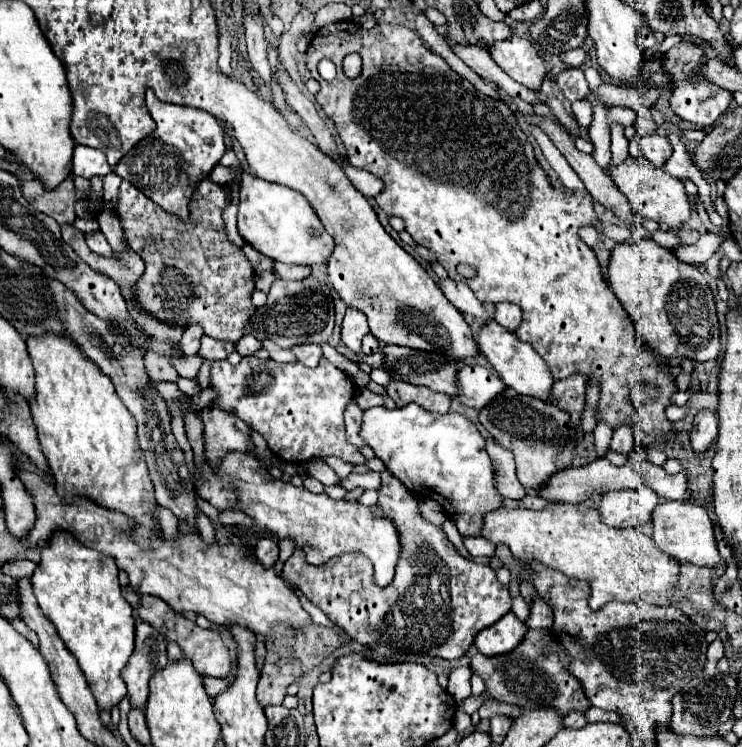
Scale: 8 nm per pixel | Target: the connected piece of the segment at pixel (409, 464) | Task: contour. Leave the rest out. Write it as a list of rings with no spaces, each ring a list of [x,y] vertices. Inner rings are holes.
[[[410,403],[396,409],[370,407],[364,411],[364,421],[360,429],[362,439],[374,449],[376,457],[386,463],[386,469],[398,477],[418,499],[434,499],[442,505],[448,519],[452,519],[460,535],[478,535],[482,527],[482,517],[498,507],[502,507],[504,497],[496,489],[496,471],[492,469],[492,459],[484,449],[484,437],[474,427],[474,423],[462,413],[432,413],[424,407]]]

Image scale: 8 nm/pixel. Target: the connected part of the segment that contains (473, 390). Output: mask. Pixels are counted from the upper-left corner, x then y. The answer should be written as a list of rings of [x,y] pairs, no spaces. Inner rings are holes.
[[[462,365],[458,373],[458,399],[474,409],[484,409],[500,391],[504,391],[504,383],[496,373],[488,371],[482,365]]]

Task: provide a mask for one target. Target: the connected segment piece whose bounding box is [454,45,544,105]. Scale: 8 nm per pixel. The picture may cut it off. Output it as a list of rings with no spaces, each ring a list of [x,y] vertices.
[[[462,45],[462,47],[456,47],[454,53],[472,69],[476,71],[482,79],[488,79],[492,81],[494,85],[498,85],[500,89],[504,89],[510,97],[518,97],[530,105],[536,105],[536,103],[544,103],[536,91],[516,83],[514,79],[510,79],[504,71],[500,71],[500,67],[494,63],[494,59],[488,55],[488,51],[476,47],[476,45]]]

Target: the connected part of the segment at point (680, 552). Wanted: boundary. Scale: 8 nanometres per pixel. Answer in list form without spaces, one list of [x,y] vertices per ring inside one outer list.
[[[660,501],[652,513],[652,525],[652,539],[664,553],[672,555],[676,561],[708,567],[716,577],[722,577],[726,573],[726,561],[718,553],[712,521],[704,507],[694,505],[692,501]]]

